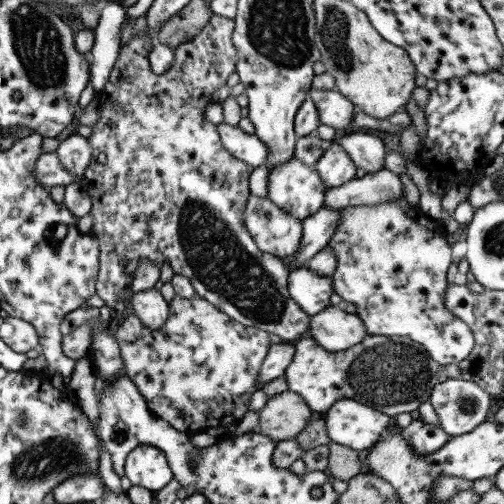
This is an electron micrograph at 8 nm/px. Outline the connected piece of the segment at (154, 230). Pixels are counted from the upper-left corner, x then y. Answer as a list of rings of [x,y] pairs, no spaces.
[[[213,15],[210,21],[205,24],[205,28],[200,34],[191,39],[190,42],[180,44],[175,48],[172,66],[164,74],[160,75],[157,75],[150,69],[150,61],[148,61],[151,47],[155,42],[155,39],[151,41],[148,26],[146,30],[142,30],[140,34],[134,36],[119,51],[120,55],[114,63],[114,68],[112,68],[112,72],[108,77],[108,82],[96,96],[101,109],[100,118],[92,126],[92,133],[87,138],[88,142],[90,142],[91,161],[84,171],[83,178],[79,181],[82,190],[88,194],[92,203],[89,214],[92,216],[92,220],[95,220],[95,225],[92,225],[90,233],[95,233],[96,238],[98,238],[99,273],[96,281],[96,295],[104,300],[107,306],[111,308],[118,306],[122,302],[122,298],[126,298],[126,294],[131,294],[132,280],[136,276],[140,258],[144,258],[144,260],[154,262],[158,267],[162,266],[162,264],[168,264],[175,274],[186,276],[186,278],[190,279],[191,285],[198,296],[211,302],[224,314],[240,322],[240,324],[266,331],[270,335],[276,334],[276,336],[289,342],[295,342],[301,336],[308,334],[311,316],[310,314],[306,314],[304,310],[300,310],[300,306],[292,300],[288,292],[288,277],[292,270],[286,268],[280,257],[262,253],[262,250],[256,247],[252,236],[250,236],[250,232],[246,230],[246,224],[244,224],[244,209],[246,209],[246,201],[248,201],[248,197],[251,195],[249,177],[254,168],[248,166],[246,162],[238,160],[224,148],[222,141],[220,141],[216,125],[205,120],[204,117],[205,109],[212,104],[212,94],[220,86],[226,84],[226,80],[228,80],[228,76],[232,72],[236,72],[238,53],[236,53],[231,40],[234,28],[235,22],[232,19]]]

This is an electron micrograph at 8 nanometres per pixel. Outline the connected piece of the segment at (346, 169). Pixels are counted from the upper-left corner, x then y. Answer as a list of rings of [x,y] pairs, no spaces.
[[[334,141],[314,166],[324,186],[327,188],[342,185],[356,177],[357,166],[345,150]]]

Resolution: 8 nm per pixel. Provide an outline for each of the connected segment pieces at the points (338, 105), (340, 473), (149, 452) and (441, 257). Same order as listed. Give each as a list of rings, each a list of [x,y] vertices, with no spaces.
[[[314,87],[309,90],[309,96],[316,106],[321,123],[349,132],[356,106],[346,96],[336,89],[322,90]]]
[[[330,441],[328,474],[339,486],[345,486],[360,471],[359,451]]]
[[[140,444],[129,452],[125,461],[125,477],[133,486],[158,492],[175,477],[165,452],[150,444]]]
[[[400,195],[398,199],[392,199],[392,201],[372,205],[344,207],[344,209],[340,211],[338,220],[340,220],[340,223],[338,223],[338,227],[336,227],[336,231],[334,231],[334,234],[330,237],[330,241],[327,245],[334,252],[336,258],[338,258],[336,270],[331,276],[332,290],[334,290],[334,294],[338,294],[338,297],[341,297],[342,300],[352,302],[352,304],[357,306],[356,313],[360,320],[364,322],[364,326],[366,326],[368,333],[374,336],[380,334],[380,336],[406,337],[414,342],[418,342],[419,345],[422,345],[423,348],[426,349],[426,352],[429,353],[430,357],[442,366],[464,360],[474,348],[475,340],[468,324],[462,322],[460,318],[456,318],[452,312],[446,310],[446,289],[448,287],[446,274],[454,259],[451,255],[452,243],[447,240],[444,227],[439,225],[439,222],[435,222],[433,219],[426,216],[426,213],[419,210],[418,206],[408,203],[406,197],[402,197],[402,195]]]

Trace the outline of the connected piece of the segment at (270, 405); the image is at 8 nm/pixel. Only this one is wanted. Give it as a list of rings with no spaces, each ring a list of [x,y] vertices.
[[[290,389],[269,397],[260,409],[260,432],[276,443],[295,439],[310,421],[312,410],[300,394]]]

